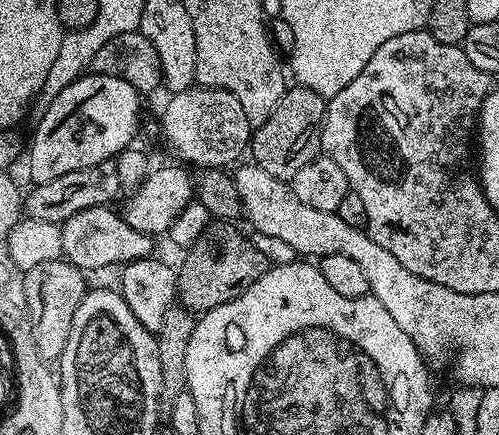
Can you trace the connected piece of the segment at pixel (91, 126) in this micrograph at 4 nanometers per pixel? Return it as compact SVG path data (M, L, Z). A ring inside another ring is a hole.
M84 74L69 86L59 88L52 96L55 97L51 105L44 110L35 128L35 137L29 140L32 185L53 182L53 178L61 178L61 174L73 174L73 170L85 170L106 160L114 160L122 148L136 139L141 94L133 90L129 82Z

